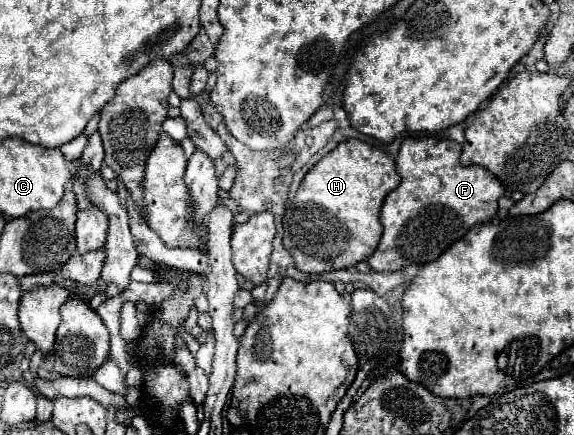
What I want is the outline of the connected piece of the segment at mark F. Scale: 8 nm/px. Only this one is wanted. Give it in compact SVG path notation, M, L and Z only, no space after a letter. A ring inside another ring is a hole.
M404 139L396 159L396 171L402 181L400 187L384 199L380 215L384 233L378 249L368 261L374 271L398 271L408 261L424 265L460 241L474 225L494 219L498 199L504 195L502 183L484 167L462 165L460 153L462 145L452 139ZM398 247L410 251L404 255ZM408 253L410 259L406 259Z

